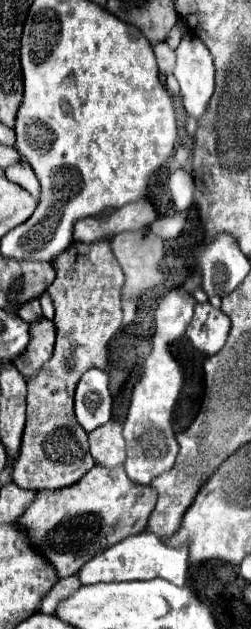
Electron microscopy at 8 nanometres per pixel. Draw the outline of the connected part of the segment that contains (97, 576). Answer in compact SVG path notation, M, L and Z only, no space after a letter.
M141 532L125 538L123 542L117 542L115 546L91 558L87 564L81 566L78 575L83 585L98 582L125 582L125 580L151 580L161 576L175 586L185 586L187 566L189 566L189 544L171 548L171 546L165 546L155 534Z

